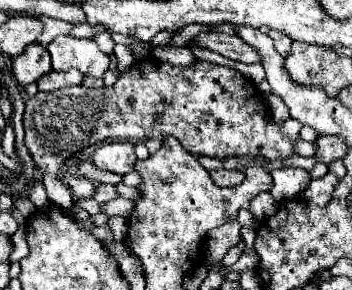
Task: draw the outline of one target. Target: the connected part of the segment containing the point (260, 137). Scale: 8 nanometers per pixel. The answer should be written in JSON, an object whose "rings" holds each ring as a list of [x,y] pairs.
{"rings":[[[142,57],[134,61],[130,71],[122,73],[118,81],[110,87],[64,87],[52,93],[36,93],[26,101],[24,111],[24,127],[26,127],[26,147],[34,159],[34,163],[42,169],[42,183],[46,185],[48,199],[60,207],[72,207],[74,197],[72,191],[60,183],[58,171],[62,169],[66,157],[76,151],[94,145],[98,141],[114,139],[114,141],[148,141],[158,139],[164,141],[168,137],[176,137],[188,151],[194,155],[208,155],[220,161],[226,161],[236,155],[262,155],[270,161],[286,161],[296,155],[294,141],[300,137],[300,123],[296,119],[286,119],[284,123],[276,123],[270,117],[270,109],[266,105],[264,95],[256,89],[256,85],[246,79],[238,69],[230,69],[218,63],[196,61],[190,67],[178,67],[154,57]]]}

